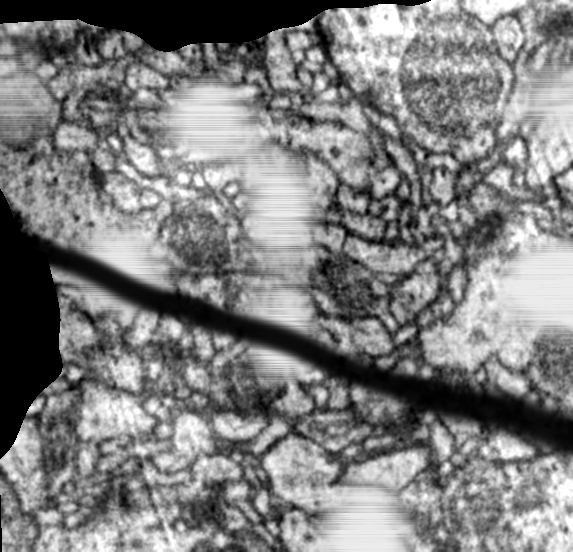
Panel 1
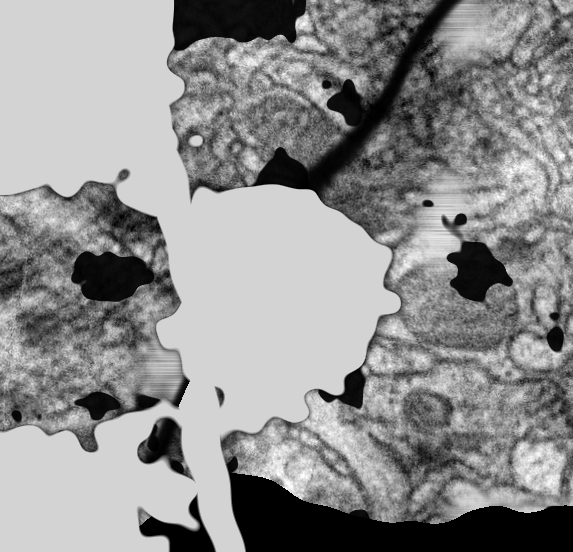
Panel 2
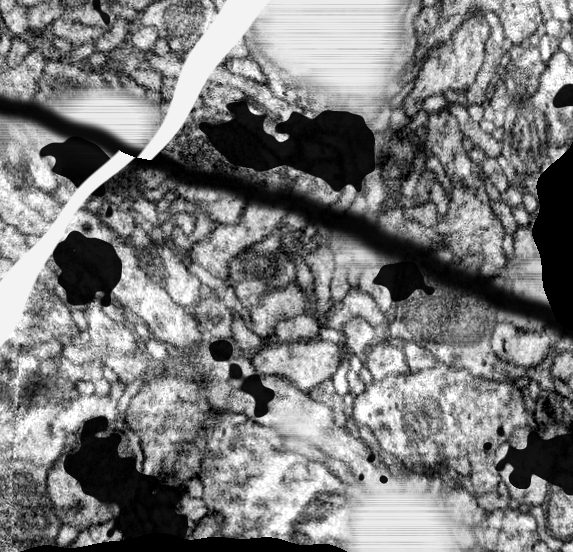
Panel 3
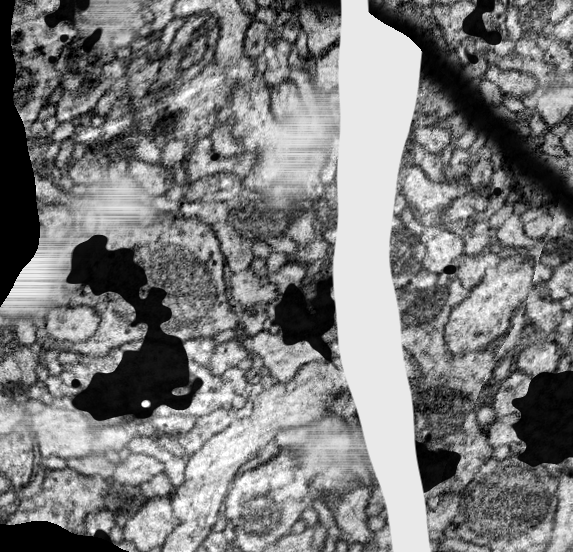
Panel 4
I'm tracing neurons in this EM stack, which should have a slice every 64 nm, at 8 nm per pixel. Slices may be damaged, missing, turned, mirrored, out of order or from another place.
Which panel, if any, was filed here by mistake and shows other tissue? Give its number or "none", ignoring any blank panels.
none

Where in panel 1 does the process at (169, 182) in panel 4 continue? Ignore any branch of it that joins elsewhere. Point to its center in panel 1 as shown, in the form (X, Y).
(518, 386)

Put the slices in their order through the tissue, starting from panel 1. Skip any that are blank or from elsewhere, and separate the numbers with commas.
1, 3, 2, 4

